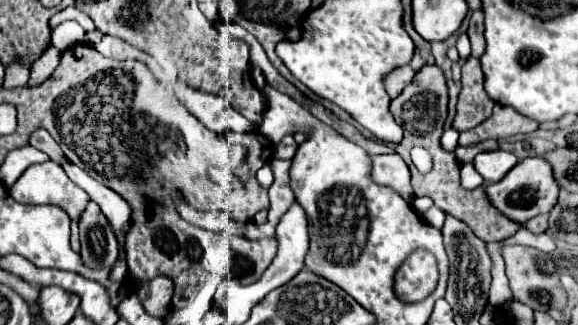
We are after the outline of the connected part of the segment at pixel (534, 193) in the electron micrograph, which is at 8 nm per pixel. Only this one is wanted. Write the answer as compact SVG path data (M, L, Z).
M530 157L520 161L500 183L486 185L486 195L488 201L510 221L518 225L526 225L528 219L548 213L558 199L558 187L556 181L552 179L552 167L548 167L548 161L542 157Z

